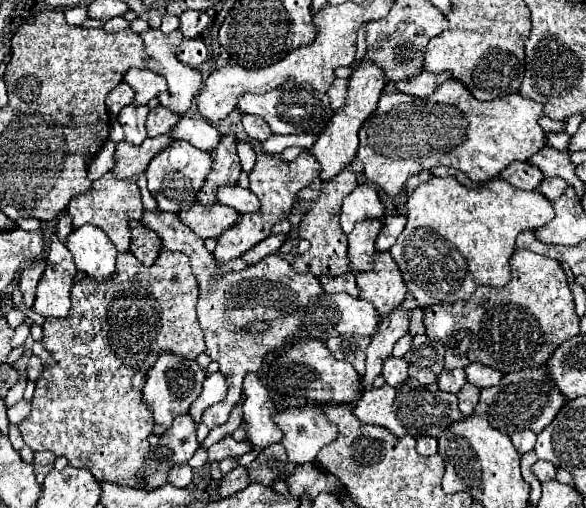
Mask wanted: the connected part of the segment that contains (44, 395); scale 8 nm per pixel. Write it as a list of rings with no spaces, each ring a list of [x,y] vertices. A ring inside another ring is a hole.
[[[162,249],[152,267],[144,267],[132,253],[118,255],[114,279],[94,283],[88,275],[70,291],[72,307],[64,319],[46,317],[42,345],[52,355],[52,363],[44,367],[36,381],[32,411],[18,427],[24,443],[32,451],[52,451],[66,457],[72,467],[90,469],[98,481],[110,481],[128,487],[144,485],[144,465],[150,453],[148,435],[154,429],[154,415],[142,399],[146,371],[162,351],[196,359],[206,351],[204,333],[196,319],[198,281],[184,253]]]

